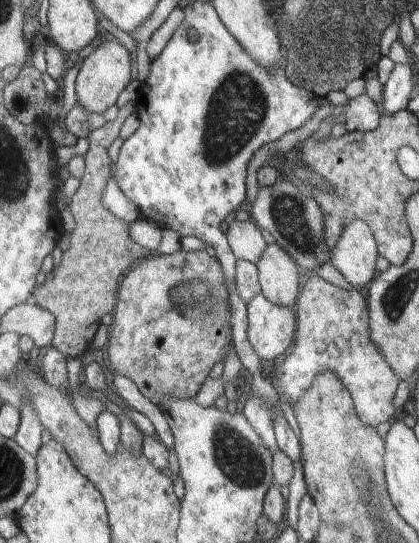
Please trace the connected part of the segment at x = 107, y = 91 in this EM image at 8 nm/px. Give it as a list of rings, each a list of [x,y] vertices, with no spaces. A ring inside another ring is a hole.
[[[118,39],[104,41],[84,59],[76,81],[78,101],[89,113],[102,115],[112,105],[118,103],[120,95],[124,93],[124,89],[128,89],[132,79],[134,79],[134,67],[130,60],[130,51]]]

